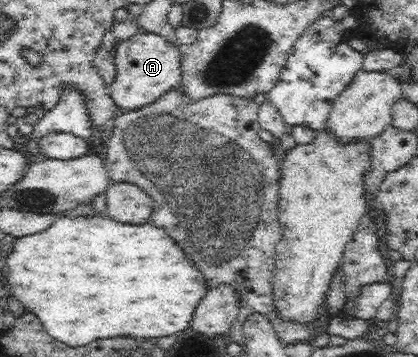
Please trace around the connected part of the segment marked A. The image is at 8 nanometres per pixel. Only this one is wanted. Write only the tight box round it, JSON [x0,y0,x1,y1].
[109,33,181,111]

